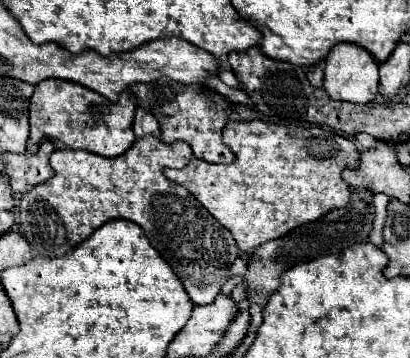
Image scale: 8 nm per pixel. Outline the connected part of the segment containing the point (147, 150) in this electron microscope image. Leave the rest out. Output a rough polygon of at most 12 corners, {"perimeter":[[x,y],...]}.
{"perimeter":[[187,142],[55,150],[21,196],[21,234],[59,258],[101,224],[139,224],[195,304],[239,250],[163,168]]}

